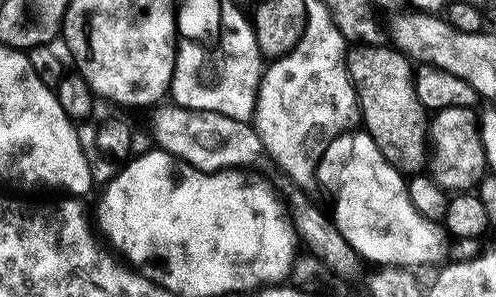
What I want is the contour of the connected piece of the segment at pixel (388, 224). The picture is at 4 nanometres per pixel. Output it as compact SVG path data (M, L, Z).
M359 130L351 137L333 140L319 166L327 166L322 175L324 179L337 176L339 188L333 222L364 261L377 262L379 266L412 268L427 264L437 266L448 259L451 238L446 227L416 210L409 198L408 181L400 169L381 154L366 131Z

